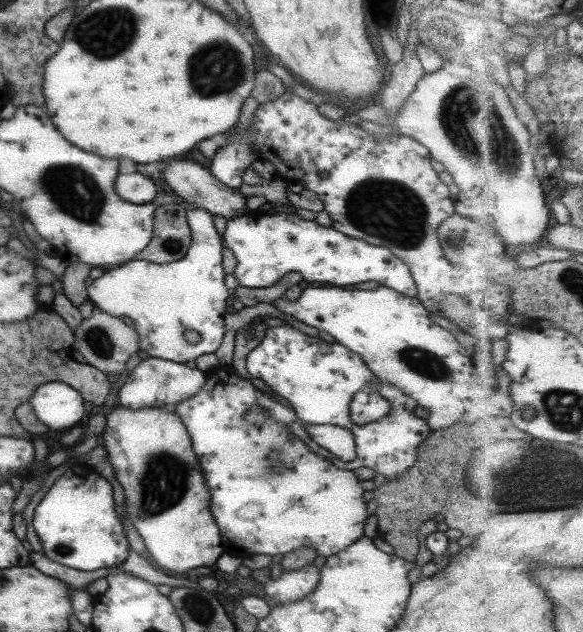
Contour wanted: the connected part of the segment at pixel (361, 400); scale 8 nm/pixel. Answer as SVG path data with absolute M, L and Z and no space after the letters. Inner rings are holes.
M372 383L353 395L349 404L349 419L357 425L365 425L387 415L389 410L388 401L379 396L375 383Z

